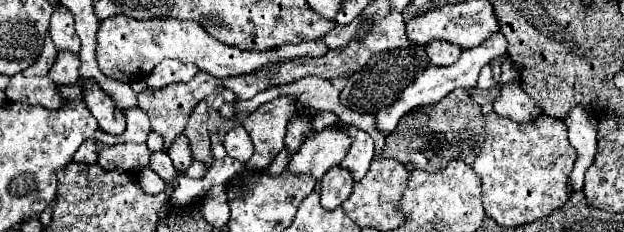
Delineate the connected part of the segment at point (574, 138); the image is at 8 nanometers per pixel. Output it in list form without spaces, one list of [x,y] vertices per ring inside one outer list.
[[[575,106],[563,122],[569,128],[569,142],[577,150],[575,167],[569,176],[569,188],[575,192],[583,188],[585,172],[593,163],[597,152],[597,118],[591,110]]]

